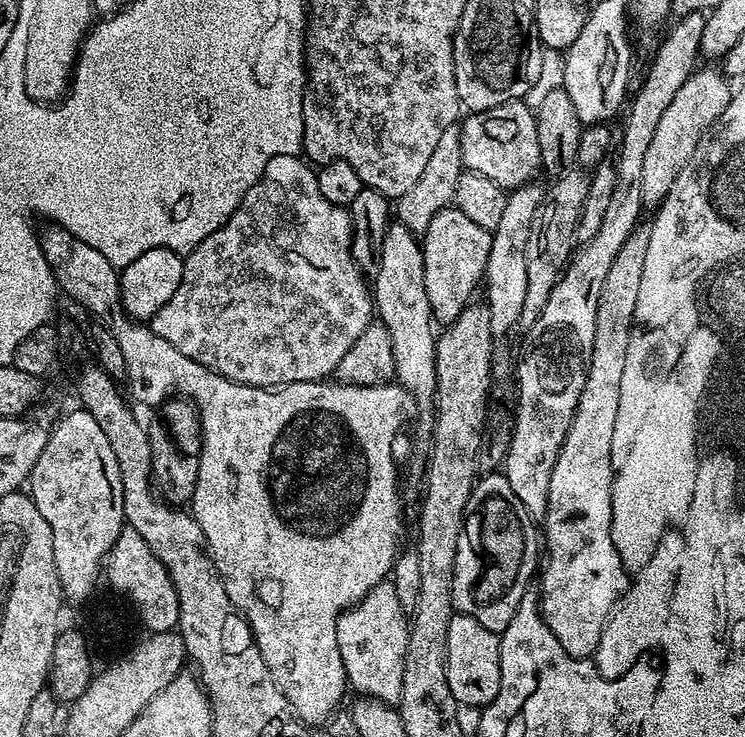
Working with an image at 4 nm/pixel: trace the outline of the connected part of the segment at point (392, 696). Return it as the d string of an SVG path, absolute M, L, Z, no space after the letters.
M391 582L374 586L357 604L352 605L342 613L336 623L338 650L342 654L342 666L348 675L351 691L354 690L361 697L382 704L399 705L402 694L402 666L406 662L406 642L408 641L409 627L409 613L402 606L402 602L398 602L398 594L394 594L394 586Z

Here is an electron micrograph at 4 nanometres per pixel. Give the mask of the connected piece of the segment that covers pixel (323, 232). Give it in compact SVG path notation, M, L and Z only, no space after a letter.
M299 155L275 156L266 162L266 170L260 175L260 181L248 191L246 198L238 206L238 210L230 219L210 238L206 238L193 252L184 256L184 269L182 270L182 282L178 282L178 290L174 290L174 298L158 310L150 321L150 327L158 338L166 338L170 346L182 350L186 358L194 358L202 366L206 366L211 372L233 380L239 384L248 384L251 388L270 388L287 386L306 382L307 380L323 381L335 373L338 362L358 342L358 338L366 330L366 326L374 320L374 292L366 281L365 273L354 262L352 257L352 217L347 207L326 202L322 198L322 190L318 190L316 172L311 163L305 162Z

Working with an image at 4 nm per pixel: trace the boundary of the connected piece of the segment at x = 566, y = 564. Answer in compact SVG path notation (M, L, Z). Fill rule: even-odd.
M638 226L635 228L630 234L630 238L626 238L626 242L622 242L622 250L618 250L618 258L614 258L614 263L610 265L610 271L606 274L606 282L602 282L602 298L598 298L598 322L594 324L594 354L590 358L590 366L588 367L588 373L586 374L586 386L582 386L582 398L578 398L578 406L574 410L574 422L570 422L570 430L566 434L566 442L562 442L562 450L558 450L558 462L554 462L554 474L550 474L550 494L548 495L548 513L544 516L542 521L542 544L546 549L546 556L548 552L548 565L543 565L542 575L539 577L540 585L538 585L538 591L540 593L540 612L544 615L544 621L546 622L546 626L550 626L550 630L554 634L554 638L558 638L558 642L562 642L562 650L566 650L566 654L568 656L578 656L581 658L588 658L593 655L596 651L596 647L598 646L596 640L597 636L600 636L601 633L601 624L604 623L604 613L608 611L608 606L612 602L612 597L616 594L616 592L620 591L620 588L624 586L624 578L623 572L620 572L619 561L616 559L618 554L618 550L614 546L614 542L612 541L612 535L610 534L610 522L612 521L614 515L614 509L612 506L612 482L614 477L614 471L612 469L611 464L611 442L613 441L613 431L614 431L614 421L618 419L618 398L620 397L620 387L622 386L622 373L624 371L624 367L626 367L626 346L629 345L629 337L630 337L630 327L629 327L629 317L632 315L632 308L636 305L636 294L638 290L641 289L641 281L642 281L642 270L646 270L646 246L650 246L650 231L647 227Z

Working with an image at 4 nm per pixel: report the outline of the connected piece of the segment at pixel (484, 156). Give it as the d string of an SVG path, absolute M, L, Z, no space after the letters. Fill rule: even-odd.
M523 102L494 106L485 112L473 112L463 117L459 125L462 138L462 158L467 171L477 172L499 188L511 190L531 184L541 171L538 150L538 126L533 109Z

